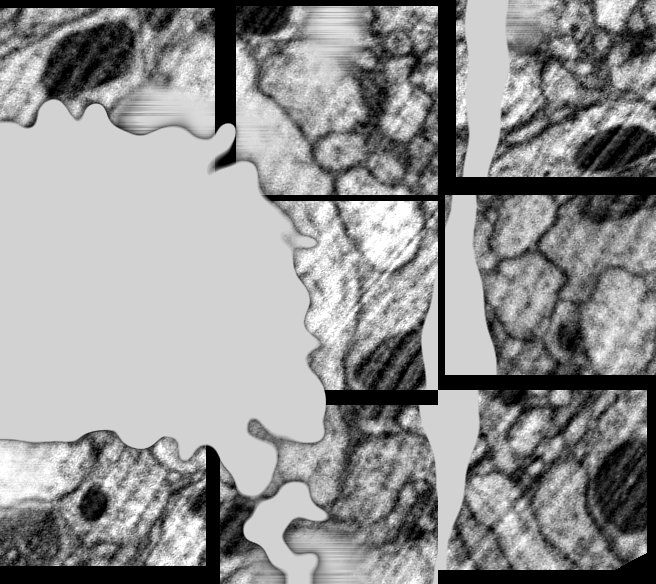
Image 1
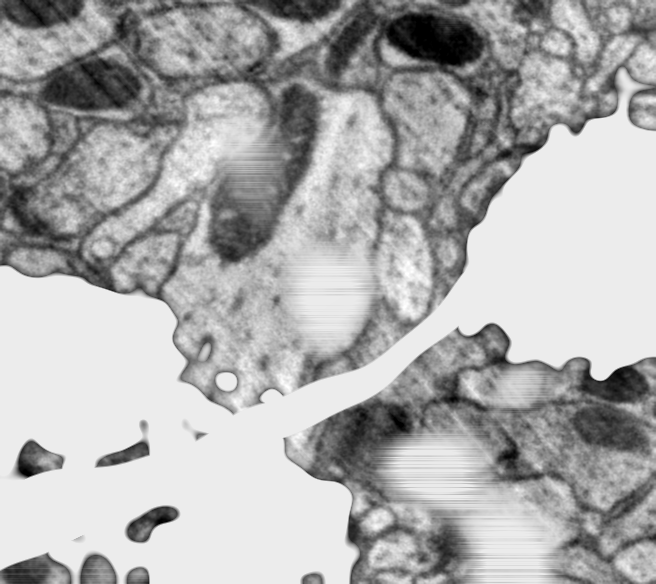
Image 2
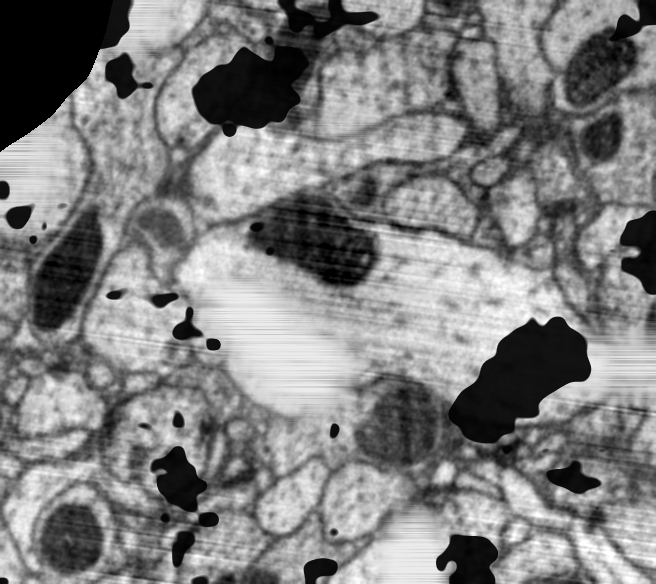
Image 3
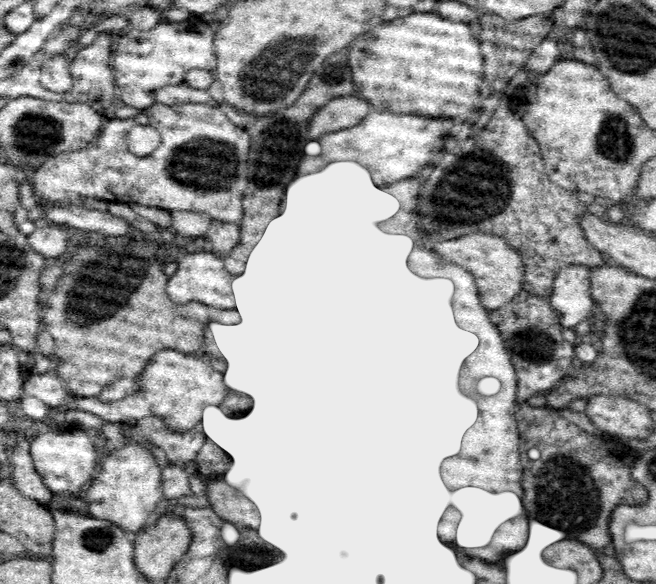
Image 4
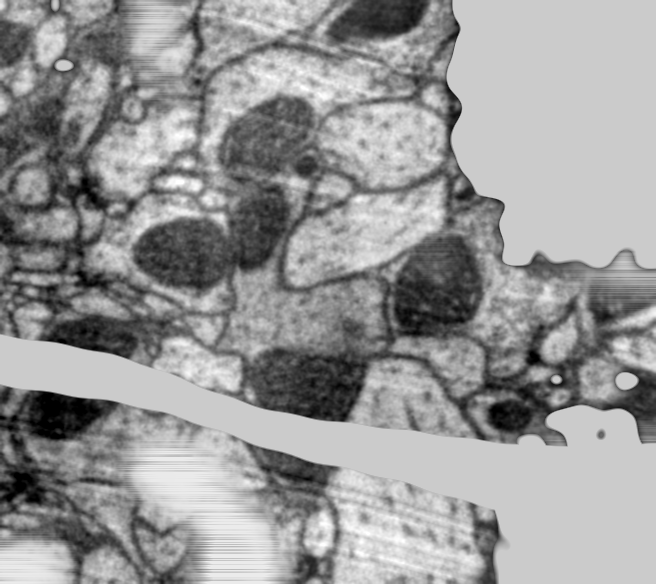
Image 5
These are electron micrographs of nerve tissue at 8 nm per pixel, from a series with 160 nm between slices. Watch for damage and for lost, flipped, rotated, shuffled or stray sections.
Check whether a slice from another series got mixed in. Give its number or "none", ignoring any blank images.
none

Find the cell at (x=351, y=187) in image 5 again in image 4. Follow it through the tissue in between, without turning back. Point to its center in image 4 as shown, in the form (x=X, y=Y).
(x=344, y=112)

